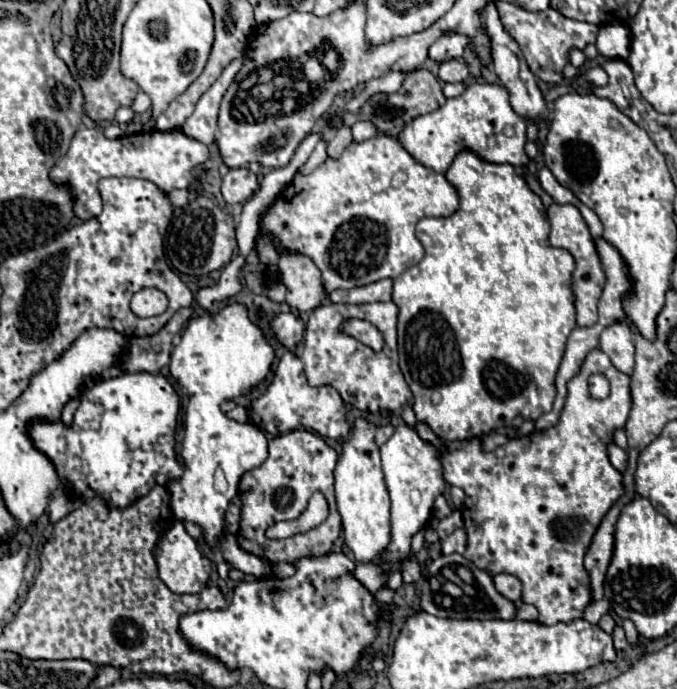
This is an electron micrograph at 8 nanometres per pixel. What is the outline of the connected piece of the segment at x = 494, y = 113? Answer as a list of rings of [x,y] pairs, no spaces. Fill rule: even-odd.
[[[473,83],[459,97],[447,99],[443,107],[433,113],[419,115],[399,133],[405,149],[425,167],[437,173],[445,173],[453,159],[469,149],[489,163],[509,163],[525,165],[529,157],[525,155],[525,127],[527,121],[517,115],[509,103],[509,91],[499,83]]]

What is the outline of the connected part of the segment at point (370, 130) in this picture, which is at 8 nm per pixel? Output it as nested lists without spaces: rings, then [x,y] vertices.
[[[357,121],[351,129],[353,129],[353,139],[355,141],[365,141],[365,139],[377,135],[377,127],[371,121]]]

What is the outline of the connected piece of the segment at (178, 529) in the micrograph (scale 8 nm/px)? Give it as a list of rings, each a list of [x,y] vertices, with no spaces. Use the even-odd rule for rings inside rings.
[[[177,521],[161,539],[159,549],[155,549],[157,565],[159,565],[159,577],[161,581],[179,595],[191,595],[191,593],[201,593],[209,581],[211,575],[211,561],[199,551],[195,539],[185,531],[183,523]]]

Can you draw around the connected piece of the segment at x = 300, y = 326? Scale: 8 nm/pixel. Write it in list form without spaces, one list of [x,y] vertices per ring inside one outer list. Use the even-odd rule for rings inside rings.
[[[281,313],[277,317],[279,319],[273,319],[273,323],[271,323],[275,335],[303,335],[305,323],[299,315],[295,317],[293,313]]]

